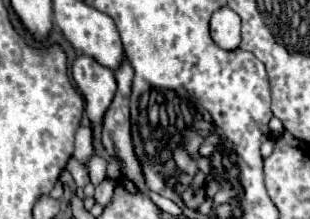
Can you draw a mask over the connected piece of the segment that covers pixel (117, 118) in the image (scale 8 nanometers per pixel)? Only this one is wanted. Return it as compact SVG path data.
M127 58L115 70L117 78L117 94L103 118L103 146L109 156L117 156L123 160L123 176L133 180L139 190L145 188L139 160L135 158L131 144L131 122L129 122L129 96L133 82L133 66Z

